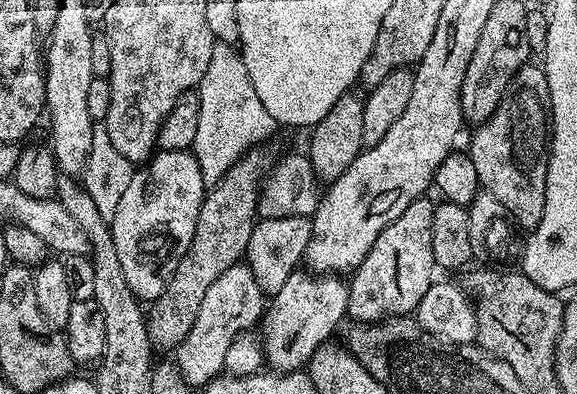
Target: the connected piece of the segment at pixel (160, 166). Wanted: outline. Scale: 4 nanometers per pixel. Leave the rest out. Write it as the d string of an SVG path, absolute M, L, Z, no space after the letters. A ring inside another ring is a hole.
M186 149L157 152L147 163L133 172L118 207L110 215L110 228L122 275L130 283L130 291L141 302L156 300L168 282L168 275L178 267L182 255L194 239L198 211L204 202L206 186L196 158Z

